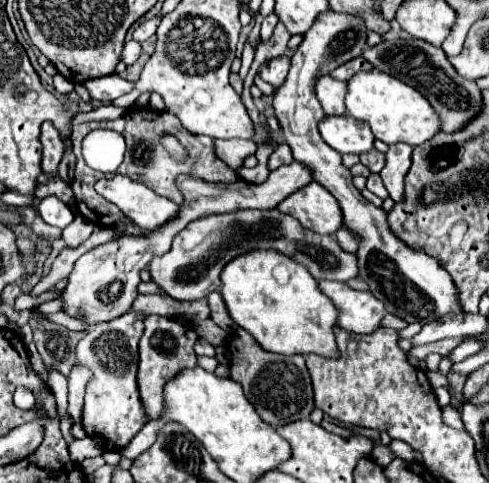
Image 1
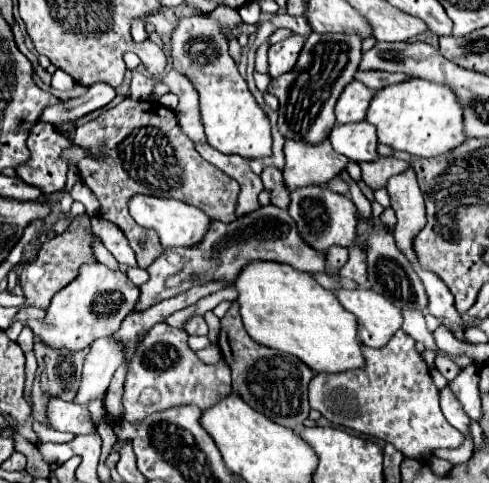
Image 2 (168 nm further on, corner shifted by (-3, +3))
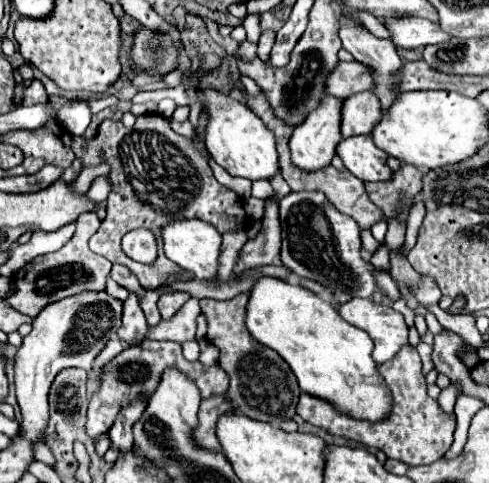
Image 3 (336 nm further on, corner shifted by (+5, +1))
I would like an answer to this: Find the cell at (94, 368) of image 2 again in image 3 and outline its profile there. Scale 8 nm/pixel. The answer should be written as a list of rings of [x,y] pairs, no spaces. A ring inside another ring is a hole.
[[[190,299],[182,309],[176,311],[174,317],[162,319],[158,325],[148,327],[148,335],[144,339],[154,341],[192,341],[196,335],[196,317],[200,313],[200,299]]]

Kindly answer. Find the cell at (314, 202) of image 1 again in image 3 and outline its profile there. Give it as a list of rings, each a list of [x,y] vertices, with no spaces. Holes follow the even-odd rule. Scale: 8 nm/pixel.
[[[292,191],[280,199],[282,221],[282,263],[296,275],[314,279],[324,287],[336,291],[336,301],[346,303],[352,297],[372,297],[376,285],[372,279],[372,265],[360,255],[360,227],[358,223],[336,211],[322,191]]]

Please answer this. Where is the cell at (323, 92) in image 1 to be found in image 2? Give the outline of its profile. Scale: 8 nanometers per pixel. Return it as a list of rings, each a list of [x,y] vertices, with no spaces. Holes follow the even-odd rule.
[[[352,81],[340,95],[336,103],[336,121],[338,125],[360,123],[366,119],[368,105],[374,97],[374,91],[360,81]]]

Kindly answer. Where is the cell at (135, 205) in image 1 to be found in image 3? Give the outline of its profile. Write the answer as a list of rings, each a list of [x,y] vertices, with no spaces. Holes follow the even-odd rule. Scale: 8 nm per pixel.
[[[176,219],[160,229],[162,241],[164,241],[164,253],[170,261],[180,265],[182,269],[194,273],[198,279],[212,279],[218,269],[218,255],[220,255],[220,245],[222,245],[222,235],[210,225],[200,219]]]

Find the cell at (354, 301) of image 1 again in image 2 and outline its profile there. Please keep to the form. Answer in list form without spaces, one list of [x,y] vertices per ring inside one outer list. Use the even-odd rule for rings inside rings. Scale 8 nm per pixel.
[[[338,289],[338,301],[360,321],[360,341],[372,349],[382,349],[402,327],[402,311],[386,297],[366,289]]]

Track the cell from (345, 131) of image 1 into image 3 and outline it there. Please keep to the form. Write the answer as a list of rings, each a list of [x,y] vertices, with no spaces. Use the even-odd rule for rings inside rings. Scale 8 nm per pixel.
[[[368,135],[346,137],[336,145],[336,155],[346,169],[362,181],[386,181],[392,171],[386,165],[388,155],[380,151]]]

